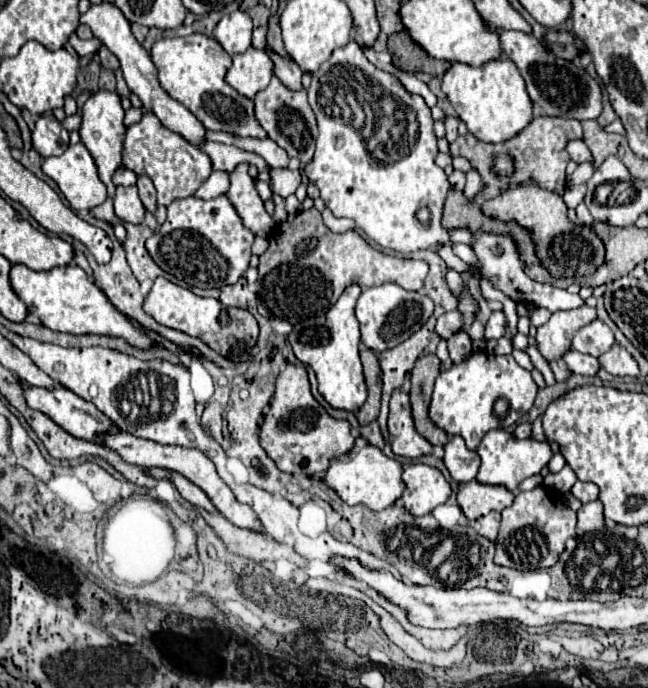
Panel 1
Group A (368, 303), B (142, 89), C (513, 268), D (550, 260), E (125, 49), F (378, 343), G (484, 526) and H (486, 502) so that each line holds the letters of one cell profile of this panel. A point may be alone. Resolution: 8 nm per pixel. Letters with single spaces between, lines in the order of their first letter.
A F
B E
C
D
G
H

